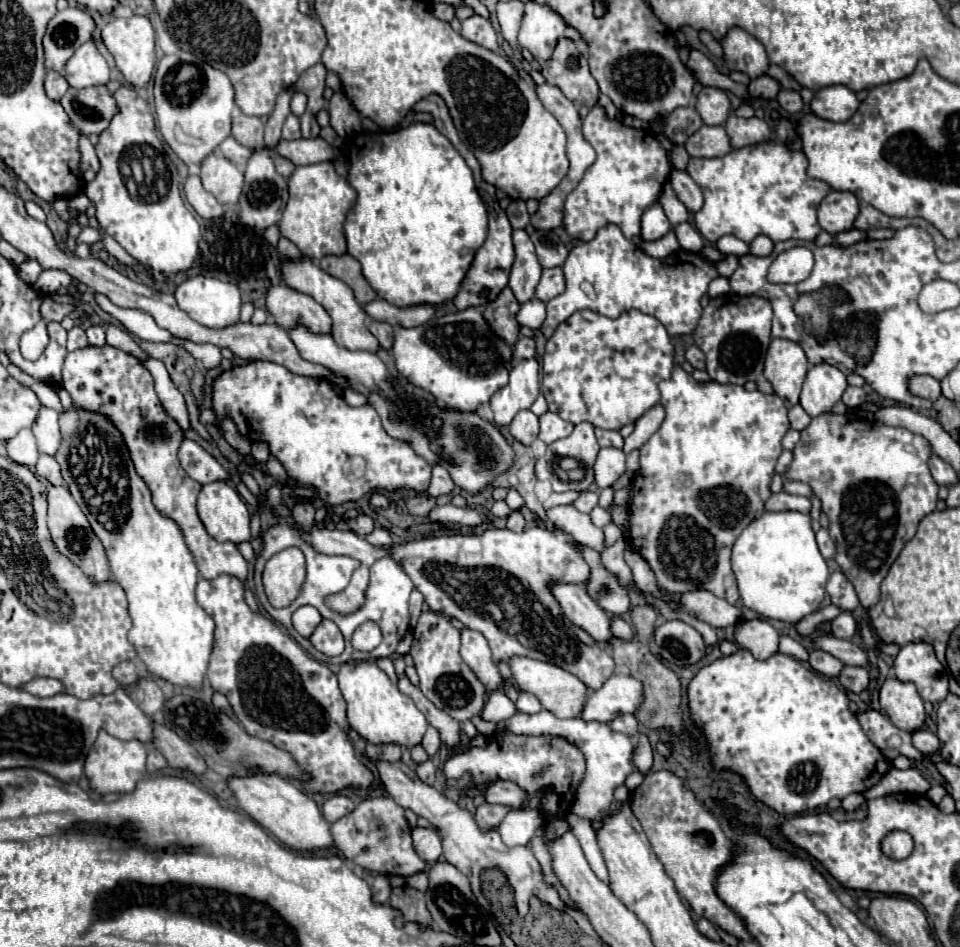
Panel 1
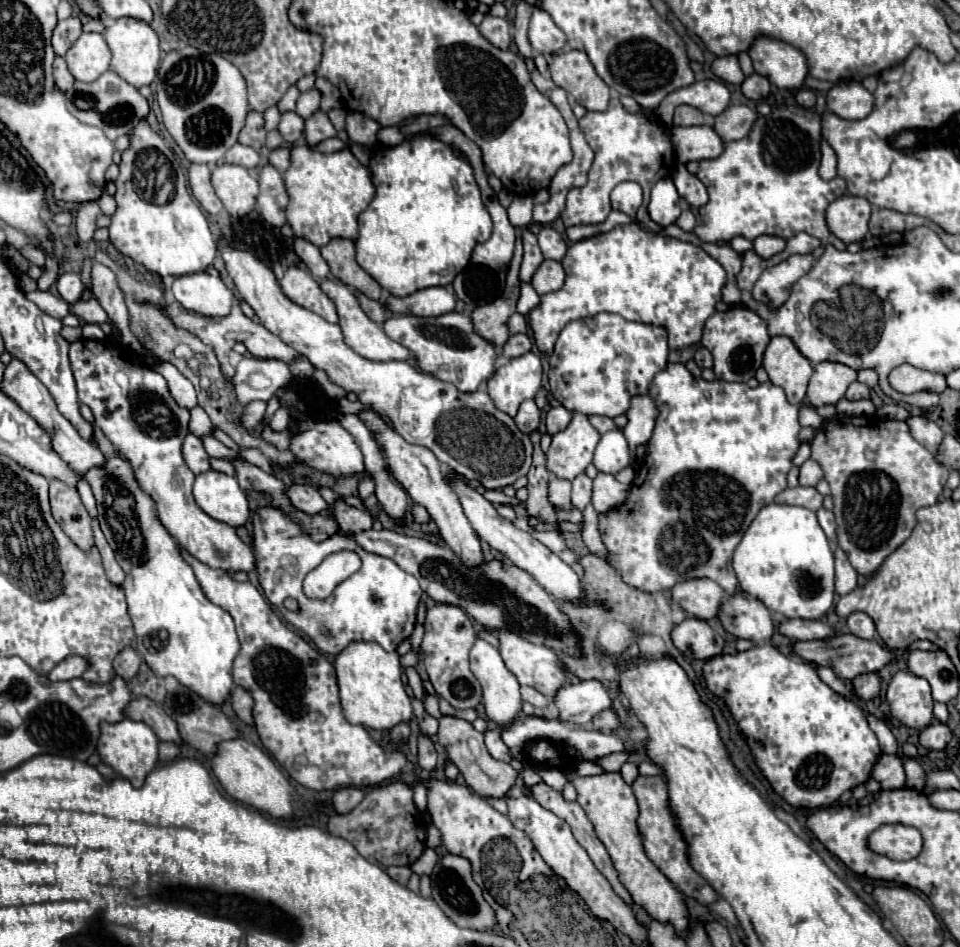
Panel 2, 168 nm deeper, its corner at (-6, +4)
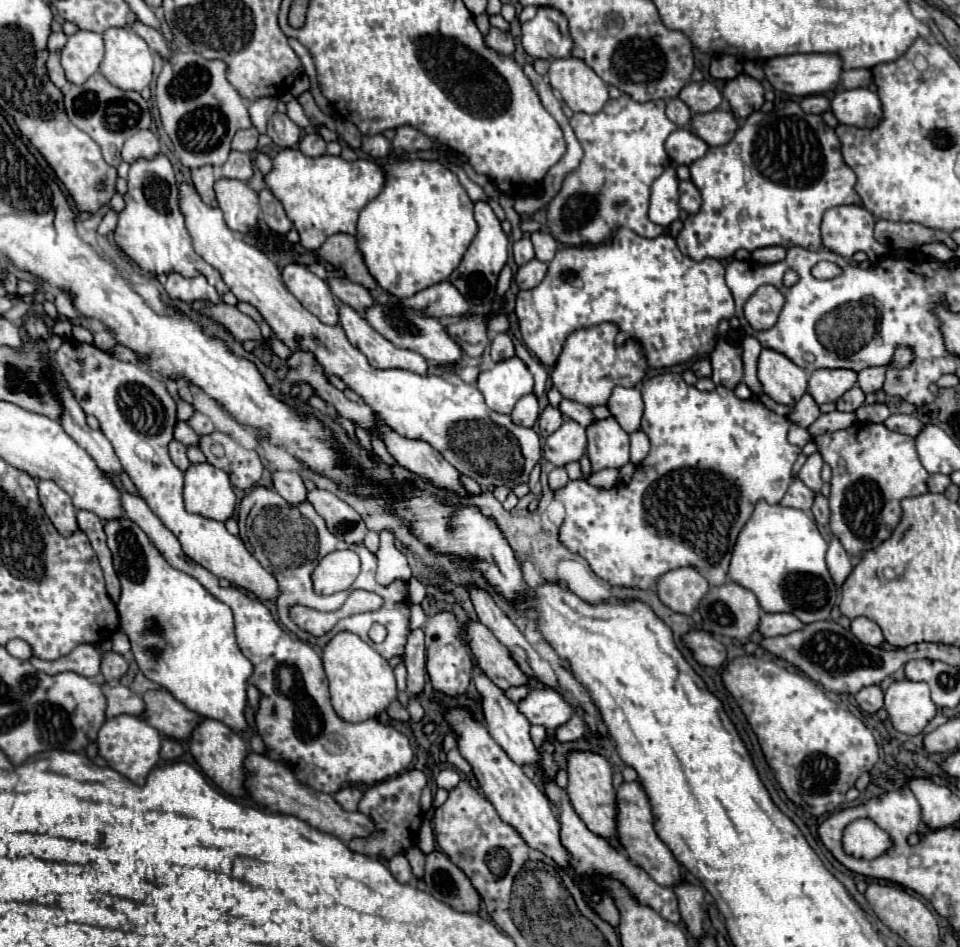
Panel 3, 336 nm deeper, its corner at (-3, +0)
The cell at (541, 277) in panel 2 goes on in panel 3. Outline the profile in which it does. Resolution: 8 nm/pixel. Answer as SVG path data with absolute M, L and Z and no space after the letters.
M533 258L531 262L519 266L515 274L515 284L519 286L519 290L531 290L545 278L545 274L547 274L547 264Z

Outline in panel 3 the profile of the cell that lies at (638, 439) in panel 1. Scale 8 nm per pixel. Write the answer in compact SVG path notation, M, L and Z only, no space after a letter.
M615 386L611 398L607 400L607 410L617 418L623 430L627 430L629 434L639 430L643 416L643 400L639 388Z

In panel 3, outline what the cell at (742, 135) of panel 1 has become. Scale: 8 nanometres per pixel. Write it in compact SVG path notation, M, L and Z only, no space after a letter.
M713 110L691 116L691 132L709 146L727 144L737 130L737 120L729 110Z

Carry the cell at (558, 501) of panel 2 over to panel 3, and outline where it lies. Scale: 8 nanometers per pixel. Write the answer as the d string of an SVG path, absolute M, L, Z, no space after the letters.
M553 468L553 470L549 472L549 488L551 488L551 490L563 488L563 486L567 484L567 480L569 480L569 476L567 476L565 468Z

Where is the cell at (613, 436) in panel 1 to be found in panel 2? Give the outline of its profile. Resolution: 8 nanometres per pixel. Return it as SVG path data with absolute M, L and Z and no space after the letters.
M590 416L588 420L590 420L590 424L592 424L600 434L610 432L610 430L618 430L618 426L616 426L610 418L606 418L606 416Z

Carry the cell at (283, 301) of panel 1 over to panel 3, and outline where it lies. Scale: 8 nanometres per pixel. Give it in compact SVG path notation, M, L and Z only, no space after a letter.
M289 264L283 268L283 282L289 292L323 324L339 322L337 304L325 280L321 280L319 276L299 264Z

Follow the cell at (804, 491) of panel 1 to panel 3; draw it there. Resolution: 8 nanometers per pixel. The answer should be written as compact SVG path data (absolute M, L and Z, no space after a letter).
M811 454L807 458L807 462L803 464L803 468L799 470L799 478L803 480L805 486L809 486L813 492L819 492L823 486L821 480L821 466L823 466L823 458L819 454Z

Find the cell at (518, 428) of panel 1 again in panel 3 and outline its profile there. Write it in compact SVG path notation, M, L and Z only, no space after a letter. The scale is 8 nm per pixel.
M525 394L517 404L515 410L511 412L511 420L519 426L531 428L539 418L539 406L537 406L537 396L535 394Z

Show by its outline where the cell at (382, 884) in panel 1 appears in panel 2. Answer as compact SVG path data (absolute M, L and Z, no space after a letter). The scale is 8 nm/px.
M390 866L388 870L386 870L386 874L394 880L394 882L398 882L398 884L406 884L408 882L408 878L410 878L410 874L412 874L412 870L408 868L408 866Z

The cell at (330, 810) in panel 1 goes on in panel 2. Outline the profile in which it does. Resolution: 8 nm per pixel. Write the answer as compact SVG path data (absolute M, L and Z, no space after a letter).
M340 788L332 796L332 804L338 814L348 814L354 810L354 806L358 806L358 802L362 802L362 798L364 792L360 788Z

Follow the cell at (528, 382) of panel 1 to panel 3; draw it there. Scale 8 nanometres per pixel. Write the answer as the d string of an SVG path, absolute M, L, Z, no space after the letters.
M517 356L497 362L491 370L479 374L477 386L491 410L511 414L515 402L533 392L533 374Z

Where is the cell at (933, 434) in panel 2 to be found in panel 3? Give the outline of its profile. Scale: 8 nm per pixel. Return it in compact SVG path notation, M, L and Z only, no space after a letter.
M891 414L883 424L889 430L895 430L895 432L907 434L907 436L917 436L919 430L923 428L923 424L915 416L907 416L907 414Z

